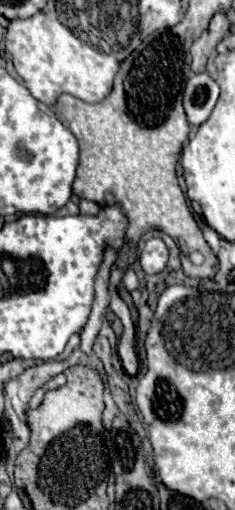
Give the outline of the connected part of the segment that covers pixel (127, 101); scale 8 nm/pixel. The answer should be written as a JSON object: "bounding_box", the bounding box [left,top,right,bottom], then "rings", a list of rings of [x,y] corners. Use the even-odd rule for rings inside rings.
{"bounding_box":[56,24,218,376],"rings":[[[178,24],[150,34],[120,66],[112,94],[98,104],[82,102],[70,94],[62,94],[56,104],[56,116],[76,136],[80,146],[80,164],[74,180],[74,194],[92,200],[100,206],[120,204],[128,216],[126,244],[120,250],[120,260],[112,268],[109,278],[112,311],[122,322],[123,333],[117,344],[120,362],[128,376],[138,373],[136,354],[136,326],[130,310],[119,296],[118,288],[130,264],[134,262],[136,244],[148,230],[166,232],[182,252],[184,272],[190,278],[212,278],[218,268],[218,258],[204,240],[184,192],[176,180],[176,164],[180,160],[182,144],[188,140],[188,120],[182,108],[184,78],[190,76],[190,46],[194,30]],[[200,252],[206,266],[194,266],[190,254]]]}

